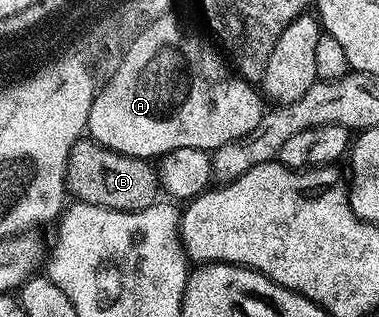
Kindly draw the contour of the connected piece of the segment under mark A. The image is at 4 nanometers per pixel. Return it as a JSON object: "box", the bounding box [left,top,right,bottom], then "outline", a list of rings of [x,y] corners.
{"box":[88,16,264,159],"outline":[[[172,16],[158,17],[139,28],[125,48],[114,73],[95,92],[88,133],[105,149],[147,159],[160,159],[166,153],[176,151],[176,147],[213,151],[224,143],[232,143],[248,135],[248,131],[253,131],[256,123],[260,123],[264,112],[263,94],[246,78],[232,71],[213,44],[210,46],[204,38],[189,33]]]}

